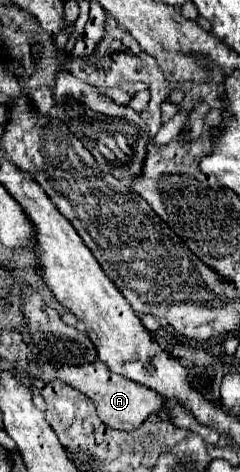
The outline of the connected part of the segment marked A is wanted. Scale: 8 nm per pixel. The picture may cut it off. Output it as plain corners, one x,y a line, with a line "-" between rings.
96,361
96,363
92,363
92,365
70,365
70,367
66,365
66,367
62,367
60,371
56,371
50,363
46,363
44,367
36,367
36,365
32,363
30,369
28,369
28,373
30,373
30,379
20,377
20,381
26,383
28,387
34,385
34,379
44,379
44,381
56,381
56,379
58,379
58,381
68,383
68,385
72,385
74,389
86,393
86,395
94,401
100,419
102,419
106,425
116,427
116,429
134,429
134,427
140,427
142,421
144,421
146,417
150,417
152,413
160,415
162,397
160,397
156,391
152,391
152,389
148,389
148,387
142,387
142,385
138,385
138,383
134,383
134,381
122,377
122,375
112,373
112,371
110,371
104,363
100,363
100,361

